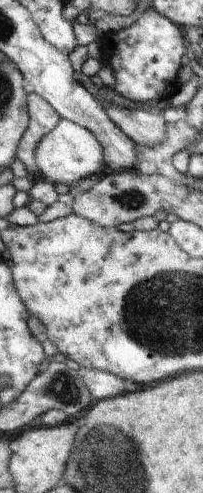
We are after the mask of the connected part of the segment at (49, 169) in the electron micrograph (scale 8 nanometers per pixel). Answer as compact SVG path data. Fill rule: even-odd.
M61 120L58 131L54 131L54 135L50 135L50 139L46 139L46 143L42 143L42 147L37 148L38 163L42 163L40 175L53 184L71 186L74 181L84 179L84 173L92 175L104 167L104 149L96 136L85 127L70 120Z

